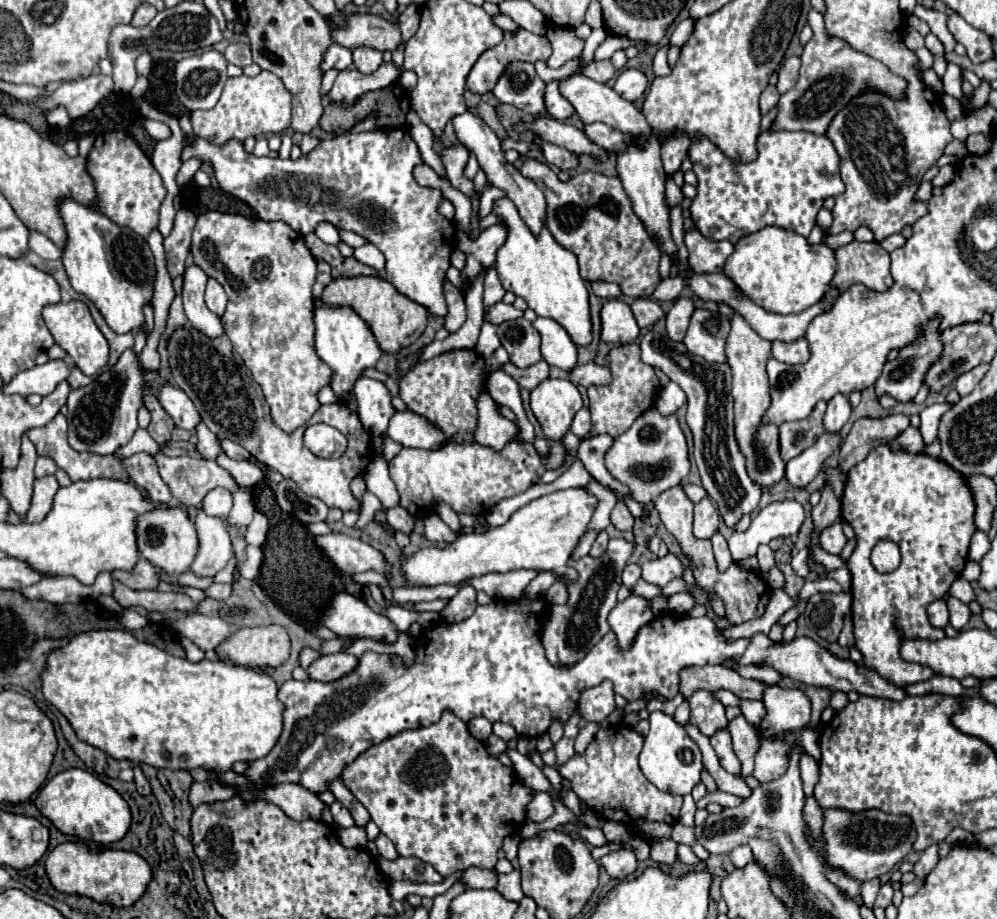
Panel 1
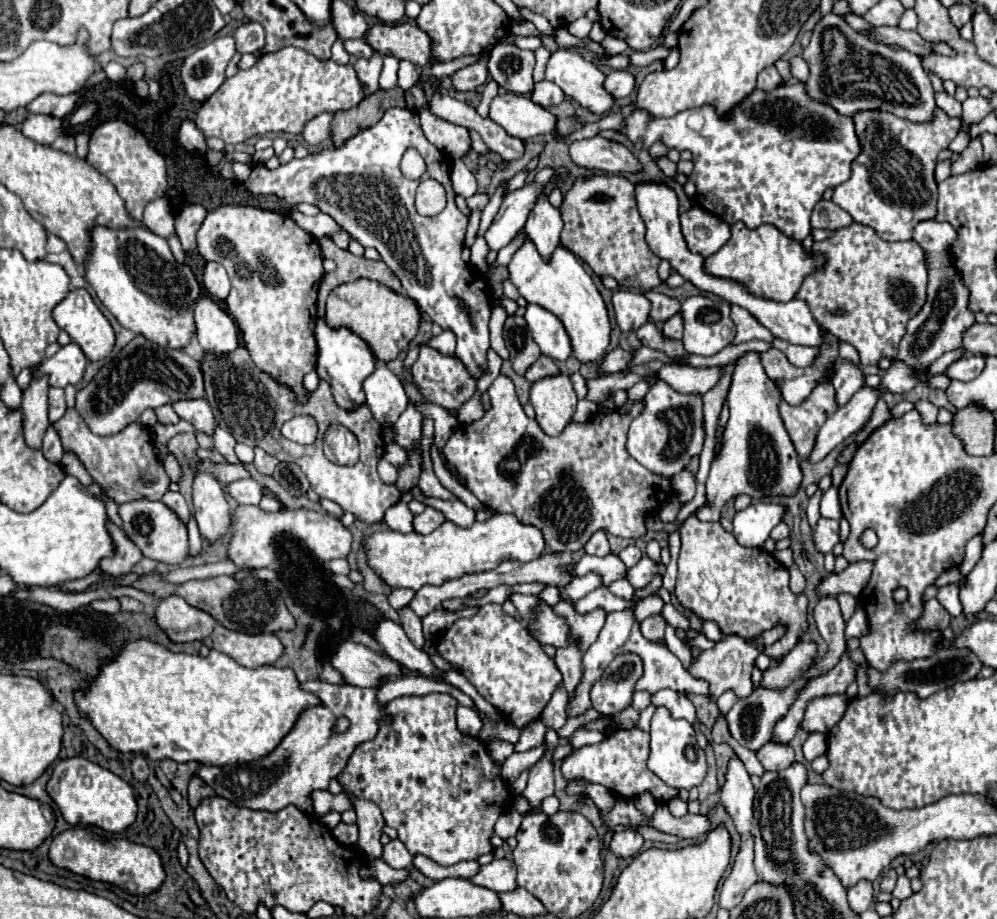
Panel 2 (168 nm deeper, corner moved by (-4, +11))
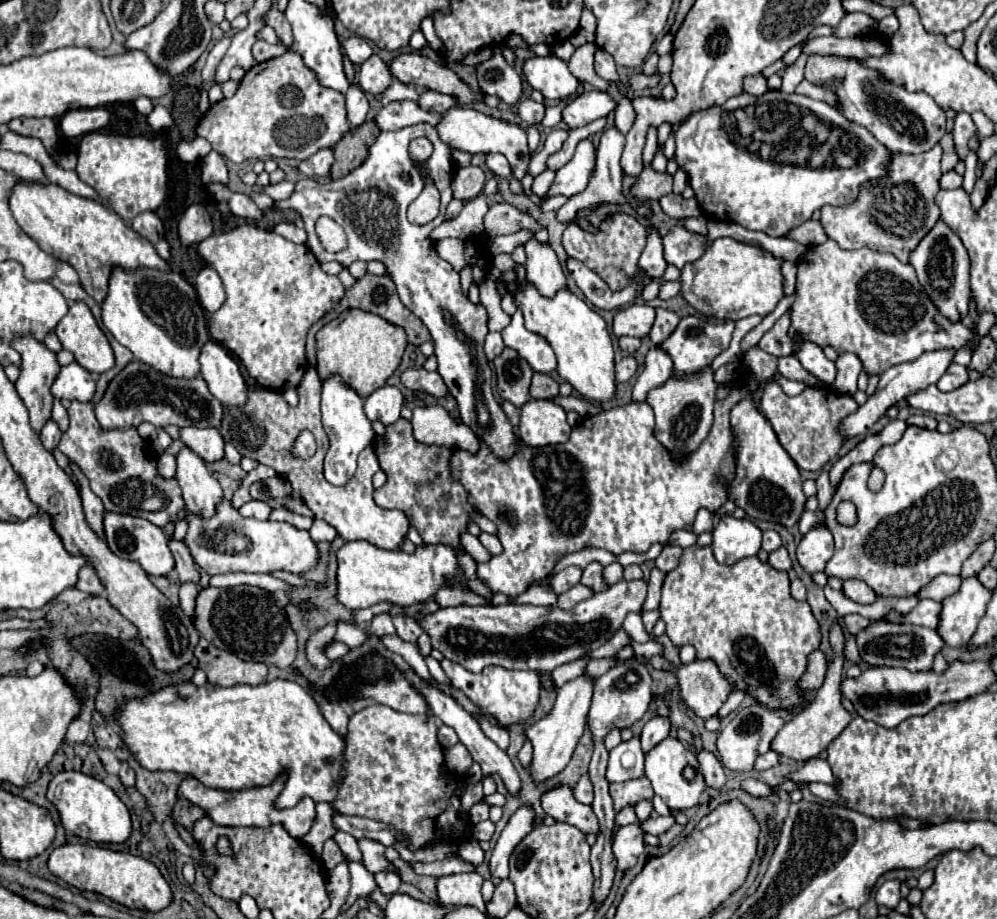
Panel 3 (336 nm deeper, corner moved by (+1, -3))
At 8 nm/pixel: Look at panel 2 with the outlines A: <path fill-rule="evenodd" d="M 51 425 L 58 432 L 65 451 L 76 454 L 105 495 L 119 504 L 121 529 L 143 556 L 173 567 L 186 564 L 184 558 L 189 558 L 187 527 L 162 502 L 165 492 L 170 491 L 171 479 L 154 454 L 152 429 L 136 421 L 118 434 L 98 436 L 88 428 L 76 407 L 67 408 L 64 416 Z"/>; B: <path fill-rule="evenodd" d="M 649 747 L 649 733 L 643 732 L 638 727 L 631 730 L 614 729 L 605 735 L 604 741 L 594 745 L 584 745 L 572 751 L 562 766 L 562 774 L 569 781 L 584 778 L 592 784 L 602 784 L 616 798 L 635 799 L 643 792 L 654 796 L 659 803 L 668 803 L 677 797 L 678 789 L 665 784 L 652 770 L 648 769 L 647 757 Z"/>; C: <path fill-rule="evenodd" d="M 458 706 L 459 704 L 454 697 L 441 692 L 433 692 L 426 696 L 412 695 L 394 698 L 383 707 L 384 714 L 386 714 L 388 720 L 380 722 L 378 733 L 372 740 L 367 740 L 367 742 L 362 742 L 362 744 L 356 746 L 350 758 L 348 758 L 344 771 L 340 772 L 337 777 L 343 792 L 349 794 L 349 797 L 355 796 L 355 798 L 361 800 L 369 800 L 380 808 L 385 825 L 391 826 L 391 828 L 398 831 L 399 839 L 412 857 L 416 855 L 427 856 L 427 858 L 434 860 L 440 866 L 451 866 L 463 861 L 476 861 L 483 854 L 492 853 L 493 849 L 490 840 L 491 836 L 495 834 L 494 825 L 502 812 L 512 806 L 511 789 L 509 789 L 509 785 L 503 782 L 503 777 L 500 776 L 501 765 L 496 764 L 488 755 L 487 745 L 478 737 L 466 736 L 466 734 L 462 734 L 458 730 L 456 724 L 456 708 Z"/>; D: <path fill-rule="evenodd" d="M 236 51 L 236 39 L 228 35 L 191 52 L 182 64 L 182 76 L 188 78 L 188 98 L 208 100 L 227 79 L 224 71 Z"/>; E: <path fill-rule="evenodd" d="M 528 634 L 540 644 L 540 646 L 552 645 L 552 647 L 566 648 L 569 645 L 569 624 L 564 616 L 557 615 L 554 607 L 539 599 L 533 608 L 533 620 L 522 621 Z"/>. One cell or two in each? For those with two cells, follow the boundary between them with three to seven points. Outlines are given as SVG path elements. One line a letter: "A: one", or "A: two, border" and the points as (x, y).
A: two, border (161, 501), (143, 498), (125, 501), (119, 505)
B: one
C: one
D: one
E: one

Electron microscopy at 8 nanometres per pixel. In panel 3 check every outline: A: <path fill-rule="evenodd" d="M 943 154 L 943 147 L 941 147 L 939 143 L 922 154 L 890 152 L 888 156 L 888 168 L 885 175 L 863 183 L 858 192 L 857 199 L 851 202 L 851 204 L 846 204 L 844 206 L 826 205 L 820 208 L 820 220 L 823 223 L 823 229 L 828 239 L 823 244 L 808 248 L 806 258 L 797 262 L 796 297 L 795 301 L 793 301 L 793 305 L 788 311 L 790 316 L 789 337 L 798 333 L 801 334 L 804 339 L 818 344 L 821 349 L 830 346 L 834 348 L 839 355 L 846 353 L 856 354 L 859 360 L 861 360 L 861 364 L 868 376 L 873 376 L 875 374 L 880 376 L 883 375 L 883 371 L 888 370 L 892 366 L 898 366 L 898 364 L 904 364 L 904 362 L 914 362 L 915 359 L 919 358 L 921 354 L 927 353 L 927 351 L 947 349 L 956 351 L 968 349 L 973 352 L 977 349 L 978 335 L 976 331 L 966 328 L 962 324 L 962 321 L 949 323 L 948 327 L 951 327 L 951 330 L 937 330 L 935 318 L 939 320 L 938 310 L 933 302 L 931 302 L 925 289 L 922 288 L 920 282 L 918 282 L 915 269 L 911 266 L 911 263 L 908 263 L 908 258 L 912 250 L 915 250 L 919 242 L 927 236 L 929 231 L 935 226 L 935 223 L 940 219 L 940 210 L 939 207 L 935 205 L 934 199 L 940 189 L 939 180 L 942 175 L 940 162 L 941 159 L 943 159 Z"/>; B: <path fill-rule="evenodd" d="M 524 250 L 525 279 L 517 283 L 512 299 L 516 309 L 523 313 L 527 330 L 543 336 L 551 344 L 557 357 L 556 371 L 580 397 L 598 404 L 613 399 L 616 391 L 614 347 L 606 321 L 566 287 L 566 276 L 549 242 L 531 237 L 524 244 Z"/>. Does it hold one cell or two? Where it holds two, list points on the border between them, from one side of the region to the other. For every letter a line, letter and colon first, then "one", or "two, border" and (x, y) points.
A: two, border (828, 239), (834, 239), (845, 249), (865, 246), (881, 252), (890, 252), (907, 263)
B: two, border (525, 279), (547, 297), (551, 297), (559, 289), (566, 287)

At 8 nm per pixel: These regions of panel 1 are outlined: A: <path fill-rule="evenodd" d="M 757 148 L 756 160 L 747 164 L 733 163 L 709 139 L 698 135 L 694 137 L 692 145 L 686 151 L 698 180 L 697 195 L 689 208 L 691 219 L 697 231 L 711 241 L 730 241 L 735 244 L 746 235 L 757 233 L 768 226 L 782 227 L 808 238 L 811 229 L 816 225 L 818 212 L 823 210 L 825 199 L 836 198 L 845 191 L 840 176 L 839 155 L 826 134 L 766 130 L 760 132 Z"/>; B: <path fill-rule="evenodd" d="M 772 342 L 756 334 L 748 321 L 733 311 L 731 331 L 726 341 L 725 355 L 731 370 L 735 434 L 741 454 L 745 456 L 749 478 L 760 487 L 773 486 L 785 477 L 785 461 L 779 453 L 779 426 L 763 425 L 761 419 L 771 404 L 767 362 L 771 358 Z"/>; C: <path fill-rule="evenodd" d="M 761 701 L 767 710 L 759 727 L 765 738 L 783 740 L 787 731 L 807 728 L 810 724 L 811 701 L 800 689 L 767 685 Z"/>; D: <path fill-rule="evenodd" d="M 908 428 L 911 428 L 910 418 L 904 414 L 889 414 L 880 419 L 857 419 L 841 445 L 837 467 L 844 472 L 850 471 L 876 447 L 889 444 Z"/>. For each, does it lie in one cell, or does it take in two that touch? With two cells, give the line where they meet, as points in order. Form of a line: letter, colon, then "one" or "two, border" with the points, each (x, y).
A: one
B: one
C: one
D: one

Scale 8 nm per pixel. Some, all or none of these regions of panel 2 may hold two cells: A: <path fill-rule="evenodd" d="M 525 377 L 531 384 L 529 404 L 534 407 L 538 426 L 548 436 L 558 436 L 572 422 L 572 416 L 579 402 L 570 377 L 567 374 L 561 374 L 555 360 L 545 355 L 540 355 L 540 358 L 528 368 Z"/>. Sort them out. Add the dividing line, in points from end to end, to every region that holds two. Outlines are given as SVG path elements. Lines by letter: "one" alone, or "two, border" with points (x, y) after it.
A: two, border (560, 373), (541, 377), (531, 384)

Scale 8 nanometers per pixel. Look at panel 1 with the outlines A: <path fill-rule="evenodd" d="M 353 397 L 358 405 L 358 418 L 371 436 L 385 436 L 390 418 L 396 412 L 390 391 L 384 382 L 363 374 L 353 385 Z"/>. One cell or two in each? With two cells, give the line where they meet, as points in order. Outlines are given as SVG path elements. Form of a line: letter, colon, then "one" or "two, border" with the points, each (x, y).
A: one

